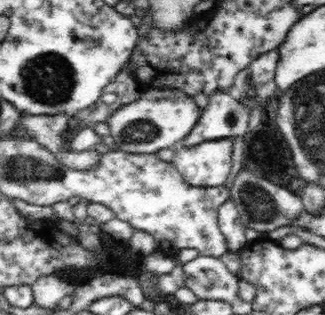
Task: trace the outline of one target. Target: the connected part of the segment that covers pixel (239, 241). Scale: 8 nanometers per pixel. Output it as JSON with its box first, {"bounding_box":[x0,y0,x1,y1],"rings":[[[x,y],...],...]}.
{"bounding_box":[218,198,249,252],"rings":[[[229,198],[218,206],[218,225],[227,238],[229,252],[238,252],[249,243],[245,238],[245,223],[235,206],[235,201]]]}

